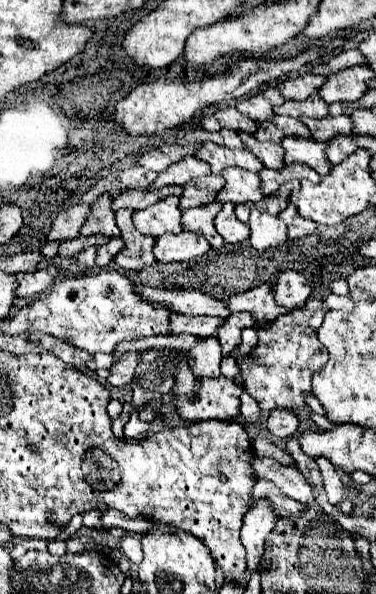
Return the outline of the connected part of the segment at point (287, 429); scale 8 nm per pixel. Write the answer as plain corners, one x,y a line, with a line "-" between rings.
271,412
267,418
267,430
281,440
295,436
299,428
299,418
291,412

